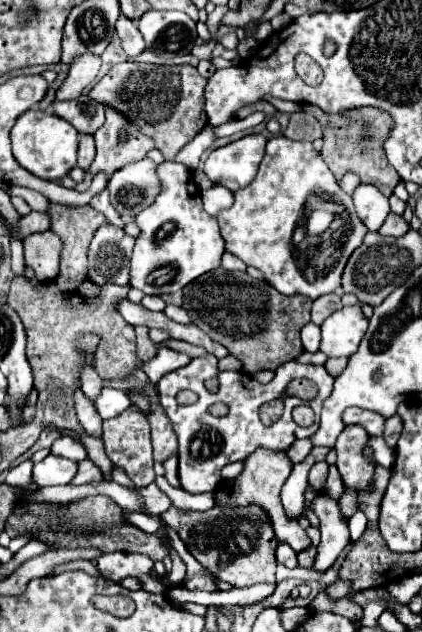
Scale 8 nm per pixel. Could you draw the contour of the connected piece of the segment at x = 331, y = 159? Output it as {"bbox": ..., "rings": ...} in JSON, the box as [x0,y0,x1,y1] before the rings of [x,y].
{"bbox":[303,105,401,197],"rings":[[[303,105],[303,111],[319,119],[323,127],[321,155],[337,181],[341,181],[345,173],[355,173],[361,177],[361,183],[375,185],[383,195],[389,197],[393,193],[401,179],[399,173],[387,165],[387,157],[383,153],[383,141],[387,139],[387,133],[391,133],[391,117],[387,113],[375,107],[349,109],[347,113],[323,113],[317,105]]]}

